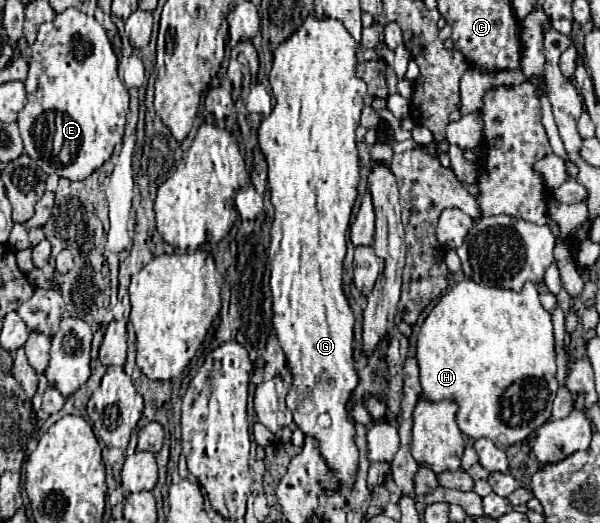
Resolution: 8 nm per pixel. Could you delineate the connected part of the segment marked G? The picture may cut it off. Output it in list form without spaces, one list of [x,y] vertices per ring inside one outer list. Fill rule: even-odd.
[[[308,16],[302,24],[302,28],[298,32],[294,32],[284,44],[280,44],[274,50],[274,64],[272,64],[272,72],[270,72],[270,86],[272,86],[272,94],[276,98],[276,106],[272,108],[272,114],[266,116],[258,128],[258,144],[260,150],[268,162],[268,188],[272,194],[272,206],[276,210],[272,228],[270,228],[270,248],[268,248],[268,256],[270,256],[270,290],[272,290],[272,310],[274,310],[274,330],[276,330],[276,338],[280,342],[280,348],[286,356],[288,368],[292,372],[292,384],[286,396],[286,406],[294,416],[296,426],[302,430],[302,434],[306,436],[314,436],[320,442],[320,454],[324,456],[324,462],[328,464],[328,470],[334,474],[338,486],[336,488],[324,488],[326,494],[334,494],[334,492],[344,492],[344,490],[352,490],[354,482],[356,482],[356,474],[358,474],[358,446],[356,446],[356,428],[352,422],[352,416],[348,412],[348,402],[358,386],[358,370],[354,368],[354,314],[352,308],[348,304],[348,298],[344,296],[342,290],[342,262],[346,256],[346,232],[348,232],[348,224],[350,224],[350,216],[352,216],[352,206],[356,202],[358,196],[358,182],[360,182],[360,174],[358,174],[358,150],[356,150],[356,136],[354,130],[360,124],[360,112],[364,106],[364,96],[366,96],[366,84],[356,76],[356,42],[354,38],[344,30],[340,20],[332,20],[332,18],[322,18],[318,20],[316,16]]]

